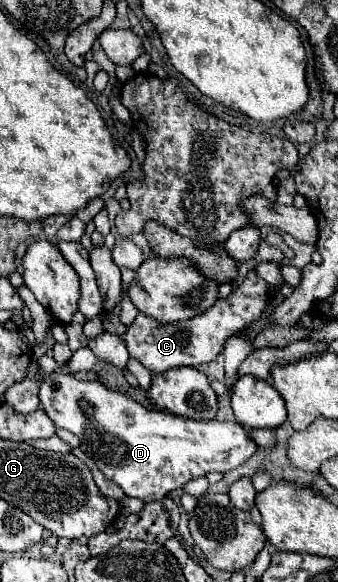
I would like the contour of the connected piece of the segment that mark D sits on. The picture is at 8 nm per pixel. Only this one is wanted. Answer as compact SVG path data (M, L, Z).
M51 373L41 383L39 399L57 427L79 437L83 453L97 469L117 483L127 497L143 503L163 499L193 477L205 477L211 471L227 473L257 451L249 433L235 421L191 421L149 411L125 393L109 391L99 381L77 381L69 373Z

